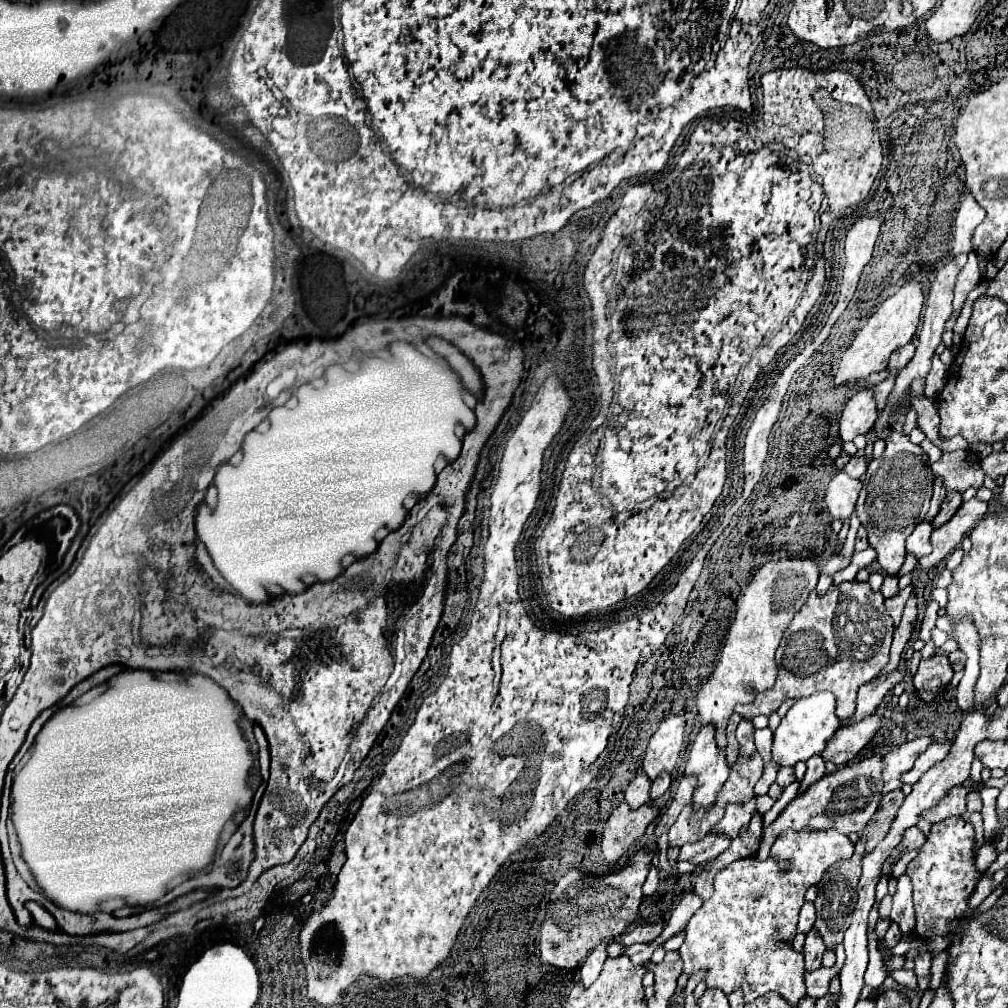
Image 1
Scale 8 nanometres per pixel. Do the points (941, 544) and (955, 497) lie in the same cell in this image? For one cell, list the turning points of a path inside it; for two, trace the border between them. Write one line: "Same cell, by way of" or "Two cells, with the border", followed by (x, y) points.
Two cells, with the border (934, 528), (940, 528), (940, 526), (946, 524), (963, 502)

